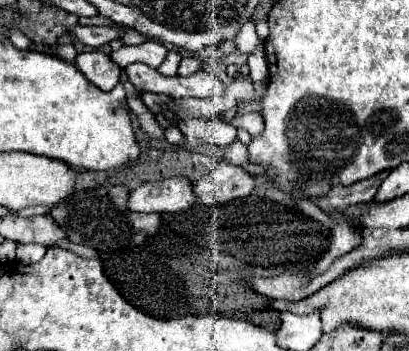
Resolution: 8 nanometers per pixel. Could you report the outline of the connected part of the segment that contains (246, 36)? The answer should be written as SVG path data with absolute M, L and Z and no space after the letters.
M249 20L247 24L243 24L243 28L241 28L239 34L237 34L237 50L249 54L249 52L253 52L259 44L261 44L261 38L259 38L257 32L255 32L255 22Z

